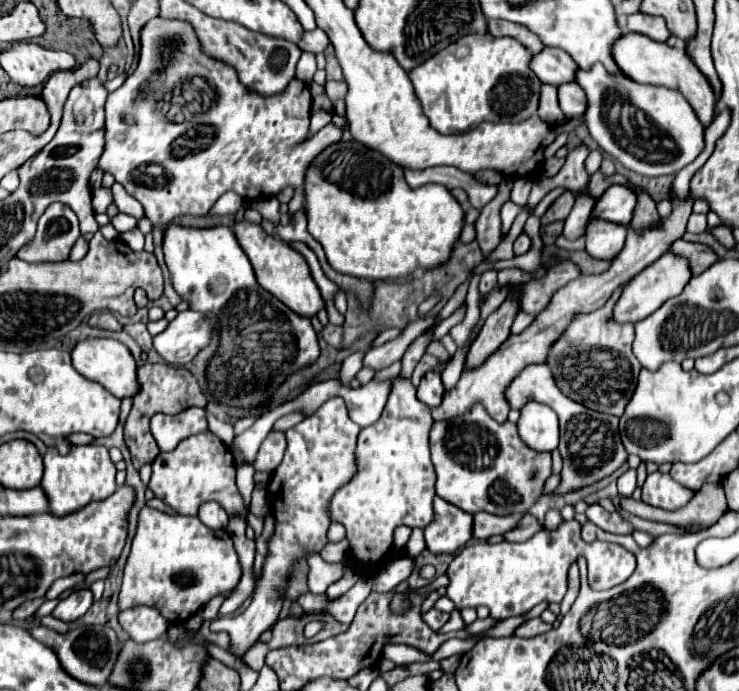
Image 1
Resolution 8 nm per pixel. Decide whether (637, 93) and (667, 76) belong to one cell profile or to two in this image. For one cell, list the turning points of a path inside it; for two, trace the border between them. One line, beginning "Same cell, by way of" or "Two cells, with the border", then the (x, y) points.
Two cells, with the border (621, 73), (636, 82), (665, 86), (670, 88), (670, 90), (677, 90), (680, 92), (681, 97), (686, 98), (692, 108)

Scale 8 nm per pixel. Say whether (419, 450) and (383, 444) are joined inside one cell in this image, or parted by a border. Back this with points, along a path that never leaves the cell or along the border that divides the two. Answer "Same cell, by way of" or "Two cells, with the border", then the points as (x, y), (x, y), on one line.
Same cell, by way of (401, 448)

